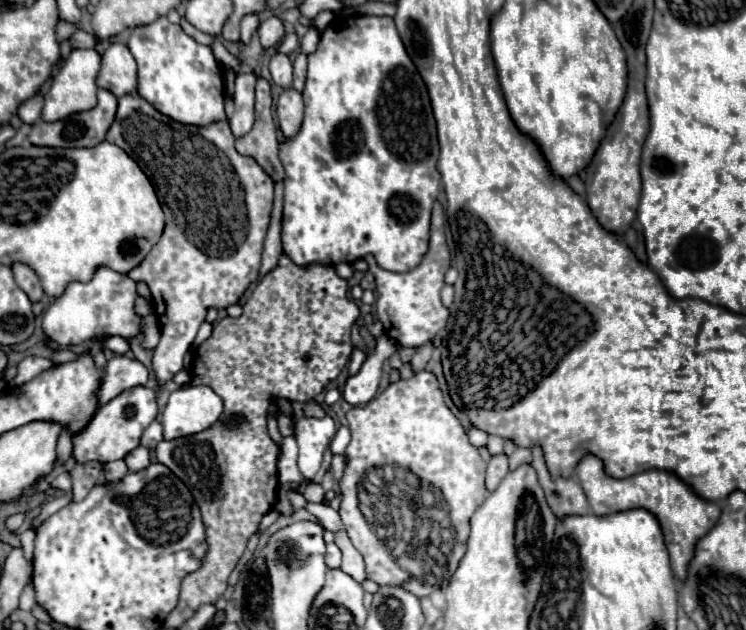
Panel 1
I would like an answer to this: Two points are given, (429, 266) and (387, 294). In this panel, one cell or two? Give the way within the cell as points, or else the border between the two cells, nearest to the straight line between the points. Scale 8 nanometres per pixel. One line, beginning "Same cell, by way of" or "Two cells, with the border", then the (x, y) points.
Same cell, by way of (393, 300)

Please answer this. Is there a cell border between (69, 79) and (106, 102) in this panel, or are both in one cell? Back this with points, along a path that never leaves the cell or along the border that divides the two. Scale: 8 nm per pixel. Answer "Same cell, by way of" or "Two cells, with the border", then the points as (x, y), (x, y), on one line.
Two cells, with the border (40, 119), (51, 123), (73, 115), (75, 112), (90, 110), (93, 106), (97, 105), (98, 88)

